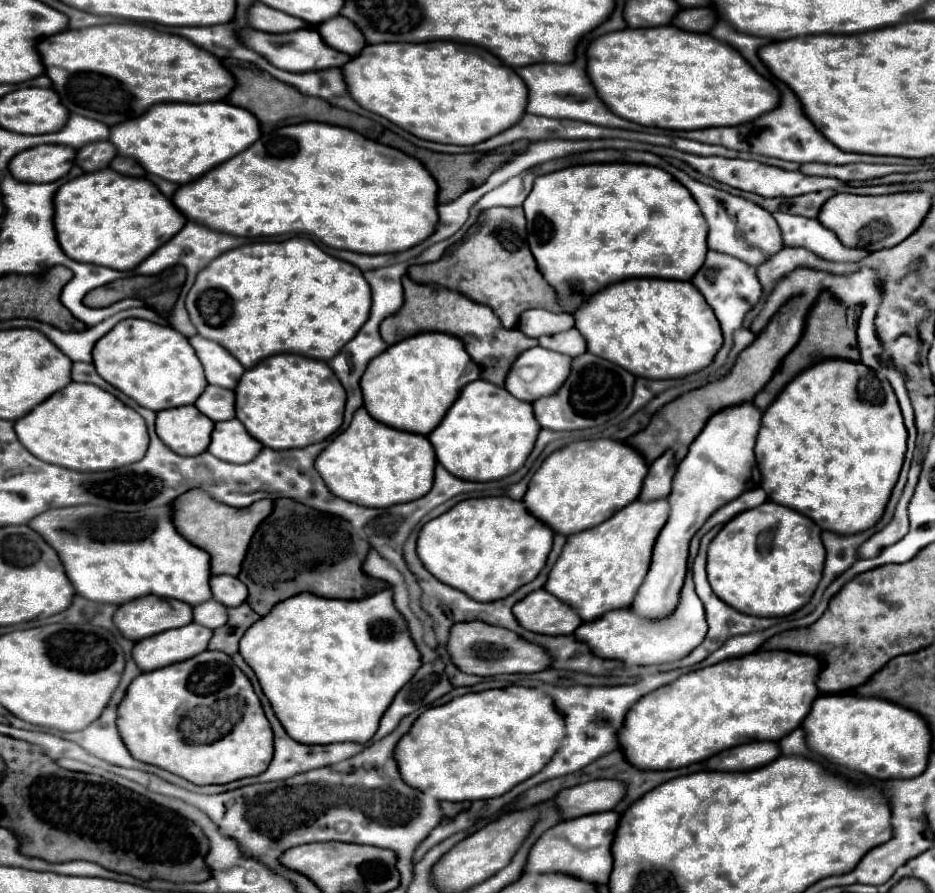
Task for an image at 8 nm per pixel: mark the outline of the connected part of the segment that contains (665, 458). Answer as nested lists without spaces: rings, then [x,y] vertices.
[[[664,452],[658,460],[654,460],[650,464],[650,472],[644,480],[640,500],[650,502],[650,500],[658,500],[658,498],[664,498],[666,494],[670,494],[676,466],[678,466],[676,458],[670,452]]]

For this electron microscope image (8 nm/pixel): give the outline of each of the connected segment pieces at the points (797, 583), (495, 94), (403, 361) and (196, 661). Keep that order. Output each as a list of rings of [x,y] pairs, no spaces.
[[[764,502],[740,512],[708,546],[708,580],[714,594],[738,612],[752,616],[788,616],[814,594],[824,568],[822,530],[800,512]]]
[[[420,42],[420,44],[368,44],[362,54],[354,56],[346,66],[342,66],[342,74],[346,74],[346,88],[352,98],[368,112],[374,112],[402,130],[440,144],[460,144],[472,146],[484,142],[506,128],[514,126],[524,110],[526,110],[526,84],[518,74],[504,66],[494,54],[470,44],[458,42]]]
[[[438,332],[414,334],[392,344],[370,362],[362,376],[364,408],[386,426],[426,436],[440,424],[462,388],[480,378],[480,372],[466,354],[460,338]]]
[[[202,652],[190,660],[142,672],[118,706],[118,730],[130,754],[194,784],[228,784],[262,774],[274,756],[274,734],[246,674],[222,652]]]

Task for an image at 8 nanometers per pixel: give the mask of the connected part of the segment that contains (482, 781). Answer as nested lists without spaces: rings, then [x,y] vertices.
[[[508,686],[500,690],[470,692],[454,698],[444,706],[426,710],[414,722],[412,730],[398,742],[396,762],[406,784],[438,800],[488,800],[506,794],[516,784],[538,774],[554,756],[564,736],[564,718],[562,714],[558,714],[558,710],[554,710],[554,702],[550,696],[536,688]]]

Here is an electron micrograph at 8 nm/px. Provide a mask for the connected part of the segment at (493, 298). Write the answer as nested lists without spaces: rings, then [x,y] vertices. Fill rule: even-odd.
[[[490,208],[482,214],[484,218],[476,226],[476,232],[454,252],[448,252],[430,264],[410,266],[408,276],[420,284],[440,284],[450,290],[458,290],[474,302],[490,306],[502,320],[504,328],[518,326],[520,314],[530,308],[562,312],[562,306],[558,306],[558,294],[554,294],[554,288],[542,278],[528,248],[524,210]]]

